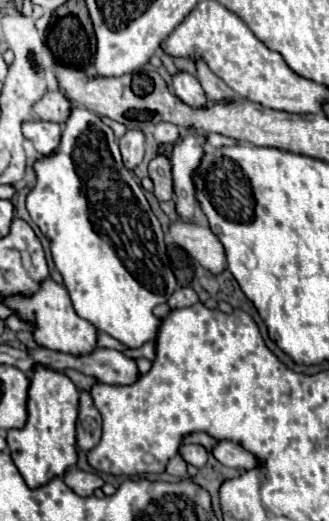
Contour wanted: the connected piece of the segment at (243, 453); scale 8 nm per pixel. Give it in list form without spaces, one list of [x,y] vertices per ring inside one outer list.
[[[222,440],[214,452],[216,460],[228,468],[236,468],[236,470],[252,470],[258,466],[258,458],[248,452],[246,448],[242,448],[240,444],[236,442],[228,442],[228,440]]]

